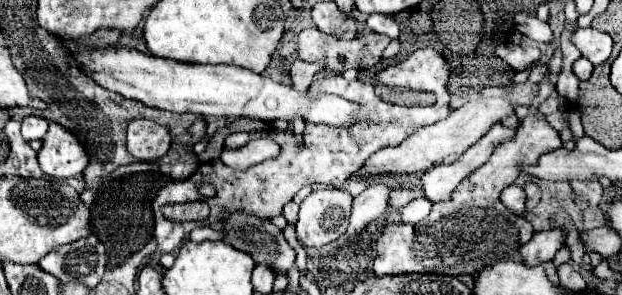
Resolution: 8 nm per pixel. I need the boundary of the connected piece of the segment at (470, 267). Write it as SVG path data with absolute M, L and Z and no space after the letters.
M555 49L551 61L547 63L549 73L545 77L543 83L539 83L539 93L535 95L533 103L529 105L529 115L519 121L513 139L507 139L505 143L499 143L491 155L491 159L477 169L475 173L471 173L457 189L455 195L451 195L449 201L443 203L435 203L431 213L427 215L427 219L423 219L423 223L417 223L415 227L409 225L389 225L385 227L385 231L381 233L381 237L377 239L377 257L375 257L375 275L377 277L385 277L385 275L407 275L407 273L441 273L441 275L453 275L453 277L461 277L461 275L475 275L485 267L495 265L497 261L519 261L519 249L533 237L533 227L527 219L517 217L513 213L509 213L501 203L499 203L499 193L513 185L515 179L521 175L521 167L525 165L535 165L539 161L541 155L545 155L547 151L559 149L563 145L559 133L547 123L545 115L541 113L541 103L551 97L557 91L557 79L561 75L561 65L563 65L563 53L561 49Z

